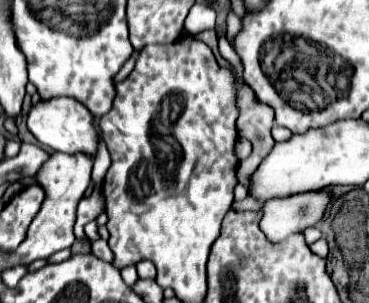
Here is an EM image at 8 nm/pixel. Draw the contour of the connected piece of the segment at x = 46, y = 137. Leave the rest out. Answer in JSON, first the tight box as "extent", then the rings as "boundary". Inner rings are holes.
{"extent":[27,98,97,156],"boundary":[[[53,98],[53,100],[41,100],[39,104],[31,106],[27,116],[27,126],[31,134],[47,148],[55,152],[85,152],[95,156],[97,154],[97,132],[93,128],[93,116],[91,112],[73,98]]]}

